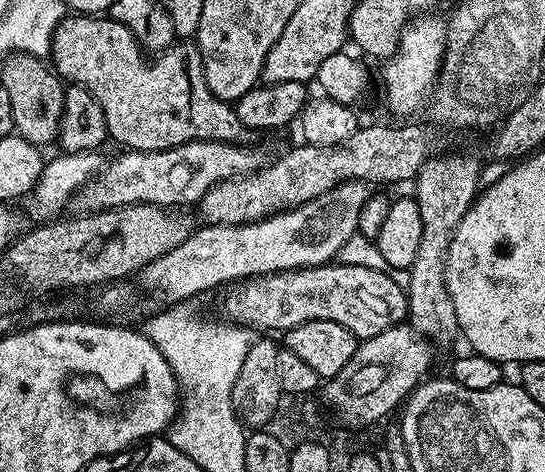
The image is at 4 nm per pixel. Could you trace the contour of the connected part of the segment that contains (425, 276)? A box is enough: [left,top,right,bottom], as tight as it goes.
[405,153,482,341]

